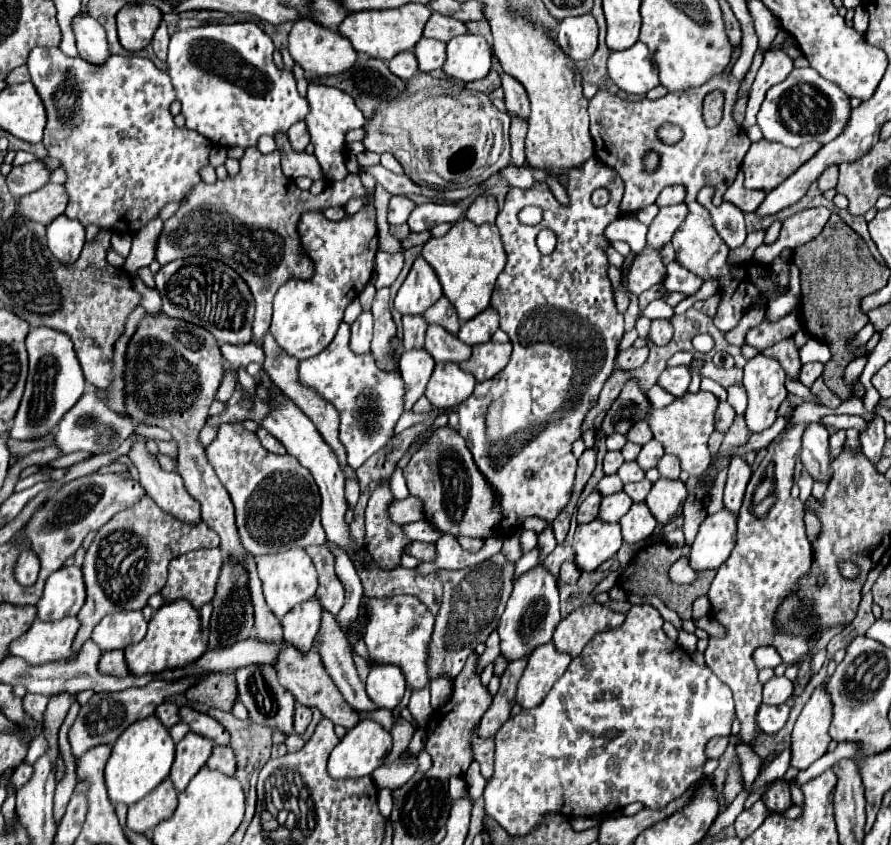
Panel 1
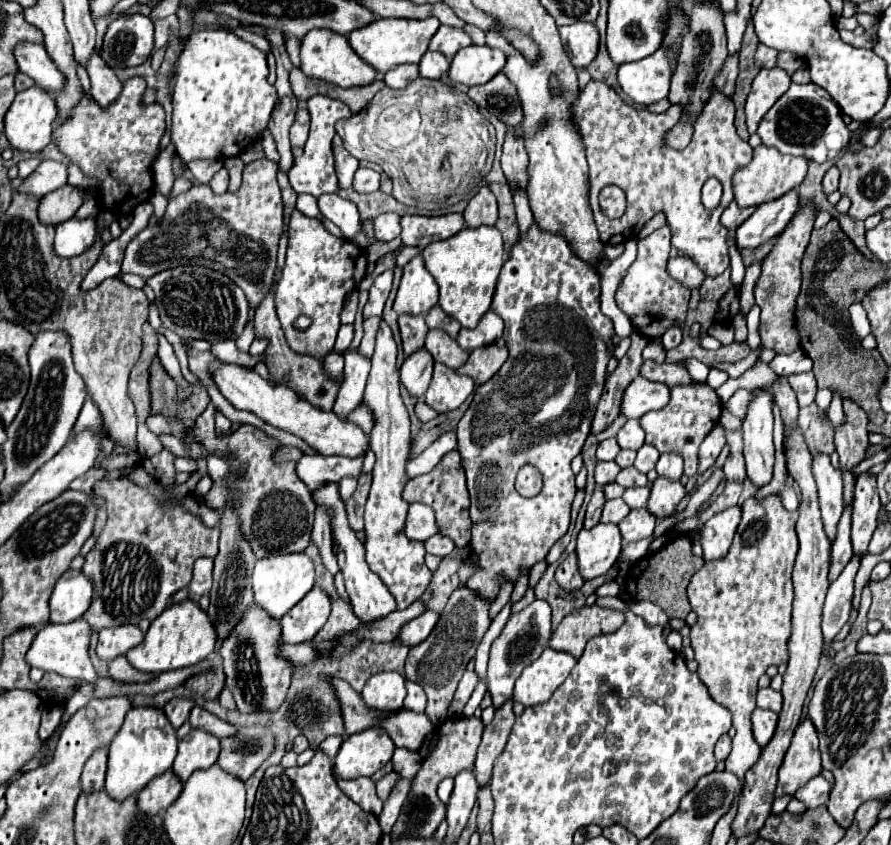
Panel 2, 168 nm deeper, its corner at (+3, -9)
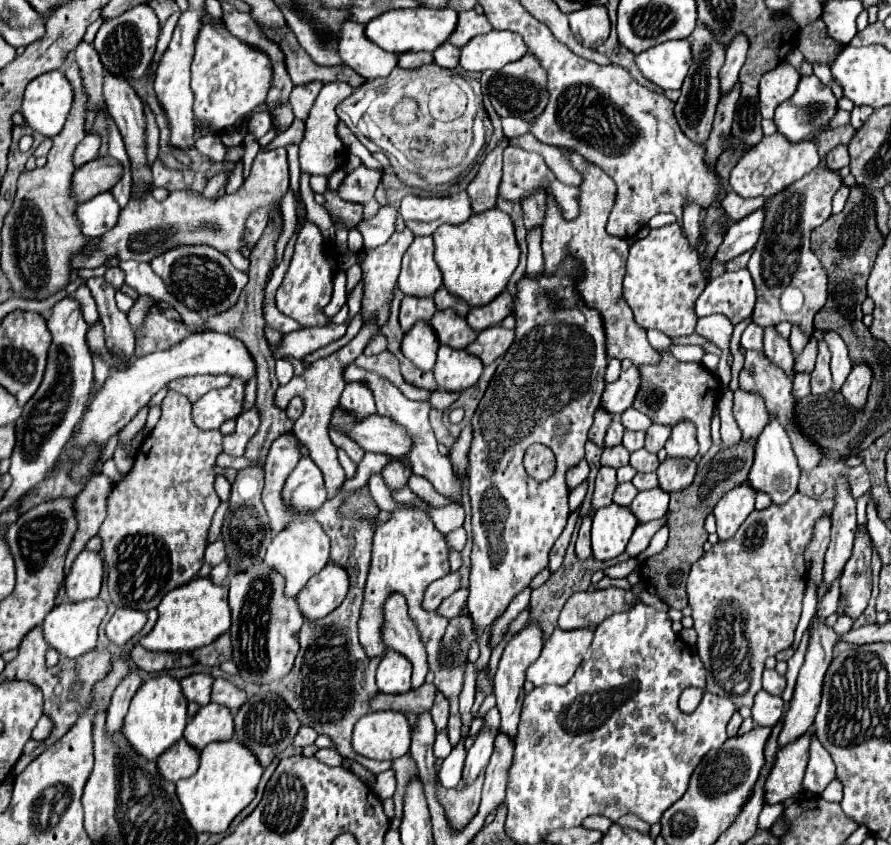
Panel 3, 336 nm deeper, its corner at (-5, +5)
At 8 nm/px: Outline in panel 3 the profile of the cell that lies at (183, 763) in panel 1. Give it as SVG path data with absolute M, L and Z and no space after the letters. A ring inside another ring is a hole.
M212 702L202 706L198 714L186 724L184 730L184 740L196 750L202 750L210 742L230 740L232 736L234 736L232 712Z

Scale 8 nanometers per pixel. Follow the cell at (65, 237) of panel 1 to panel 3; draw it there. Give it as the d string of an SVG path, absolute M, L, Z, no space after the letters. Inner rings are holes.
M102 192L102 194L94 196L92 200L78 204L78 208L76 208L76 218L80 222L80 230L88 238L96 238L96 236L102 236L104 232L108 232L116 224L118 214L120 214L120 208L118 208L112 192Z

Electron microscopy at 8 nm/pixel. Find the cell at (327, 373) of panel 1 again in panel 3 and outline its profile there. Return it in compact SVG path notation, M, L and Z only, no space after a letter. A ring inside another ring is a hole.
M304 456L294 472L288 476L284 486L284 502L290 504L294 512L310 512L324 504L324 476L316 464L312 464L310 456Z

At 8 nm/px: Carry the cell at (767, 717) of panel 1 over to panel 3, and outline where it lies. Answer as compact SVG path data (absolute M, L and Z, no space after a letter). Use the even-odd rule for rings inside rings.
M760 692L754 698L754 706L752 706L752 718L756 726L768 726L772 728L784 714L784 700L780 696L772 696L768 692Z

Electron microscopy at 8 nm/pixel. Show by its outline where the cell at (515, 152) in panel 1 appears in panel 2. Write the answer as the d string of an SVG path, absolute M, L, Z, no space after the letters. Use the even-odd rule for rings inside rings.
M518 190L514 194L514 204L516 204L516 214L518 214L518 226L520 226L520 234L526 234L528 228L532 226L534 218L532 218L532 210L528 206L528 198L524 194L524 190Z

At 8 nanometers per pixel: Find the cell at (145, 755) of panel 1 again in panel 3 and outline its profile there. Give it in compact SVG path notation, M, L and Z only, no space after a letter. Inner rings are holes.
M168 674L156 676L144 682L134 694L130 702L130 710L124 718L122 736L128 740L128 744L138 756L146 760L156 760L160 754L164 754L170 746L174 746L182 738L186 728L186 704L188 702L176 678Z

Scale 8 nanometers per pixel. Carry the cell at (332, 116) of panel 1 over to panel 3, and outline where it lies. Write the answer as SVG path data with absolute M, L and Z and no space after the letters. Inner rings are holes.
M328 82L322 86L322 90L310 110L310 116L306 120L304 140L300 142L300 170L306 172L308 176L330 176L346 160L346 148L336 132L336 126L340 122L338 114L336 114L336 106L342 100L346 100L352 92L354 92L354 88L346 82Z

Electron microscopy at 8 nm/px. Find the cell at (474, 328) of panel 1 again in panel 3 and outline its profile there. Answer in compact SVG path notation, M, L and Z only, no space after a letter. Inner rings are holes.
M504 290L500 296L496 296L490 304L480 306L480 308L470 308L466 322L472 330L482 332L488 326L500 324L508 314L512 312L512 296L508 290Z

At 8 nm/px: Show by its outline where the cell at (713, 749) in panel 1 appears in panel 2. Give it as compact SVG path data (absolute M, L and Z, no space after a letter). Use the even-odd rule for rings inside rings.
M728 734L720 736L720 740L718 740L718 744L716 744L714 754L716 754L716 758L718 758L718 760L726 760L726 758L728 758L728 754L730 754L730 736L728 736Z

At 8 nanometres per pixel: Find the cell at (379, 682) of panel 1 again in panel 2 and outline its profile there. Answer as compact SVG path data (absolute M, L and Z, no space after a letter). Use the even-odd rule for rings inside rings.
M378 672L368 678L362 698L376 710L400 710L406 698L406 678L398 672Z

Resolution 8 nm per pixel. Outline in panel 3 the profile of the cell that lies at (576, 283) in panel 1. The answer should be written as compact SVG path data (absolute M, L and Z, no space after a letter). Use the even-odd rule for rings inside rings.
M566 256L554 274L546 274L542 272L540 276L536 278L530 278L524 274L524 278L516 284L516 296L514 296L514 318L516 318L516 340L514 344L508 348L508 352L502 356L502 362L498 364L496 368L496 374L492 376L488 388L486 388L486 394L484 398L480 400L474 416L472 416L472 448L470 448L470 470L468 470L468 480L470 480L470 500L472 500L472 540L474 540L474 548L472 548L472 554L470 554L470 560L472 560L472 568L470 568L470 584L468 584L468 612L474 620L474 626L478 630L478 634L484 632L484 628L488 624L492 624L494 618L498 618L510 604L510 600L520 592L524 590L530 580L542 570L548 566L548 552L550 548L554 546L554 542L558 540L558 536L562 534L562 530L566 528L566 520L570 516L570 508L568 508L568 496L570 496L570 490L568 490L568 484L566 484L566 472L574 466L578 466L580 460L584 460L584 444L588 440L588 430L592 426L592 420L594 420L594 412L598 410L600 406L600 396L606 388L606 382L604 382L604 372L606 372L606 364L608 364L608 352L606 352L606 336L604 336L604 320L600 318L600 312L594 312L592 308L586 308L586 304L582 302L582 296L580 292L576 290L576 280L580 278L582 274L582 264L580 260L576 260L574 256ZM530 444L546 444L548 448L552 448L554 456L556 456L556 472L550 480L546 482L536 482L532 480L524 466L522 466L522 456L526 452L526 448Z

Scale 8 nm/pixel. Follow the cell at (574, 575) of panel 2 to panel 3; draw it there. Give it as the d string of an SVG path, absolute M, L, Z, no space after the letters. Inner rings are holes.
M586 516L582 520L582 526L580 526L580 532L578 532L578 540L576 540L576 556L578 560L588 560L588 556L592 556L592 550L590 550L590 516Z

